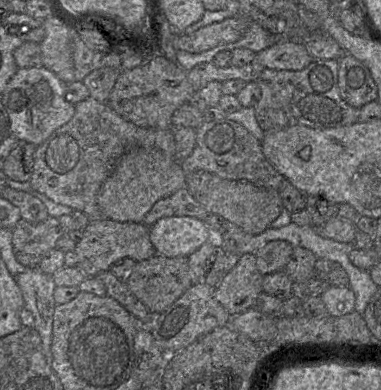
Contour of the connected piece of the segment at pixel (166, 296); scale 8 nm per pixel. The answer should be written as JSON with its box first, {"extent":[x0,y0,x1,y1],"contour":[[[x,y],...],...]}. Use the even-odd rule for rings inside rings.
{"extent":[125,254,194,315],"contour":[[[157,254],[136,262],[125,283],[153,315],[163,313],[194,284],[188,257],[165,257]]]}

